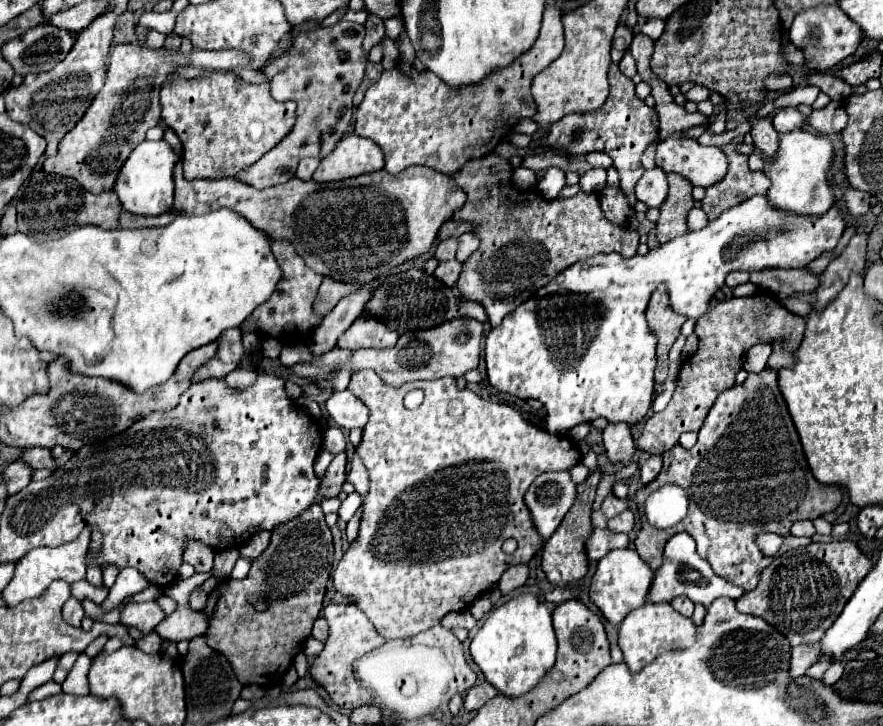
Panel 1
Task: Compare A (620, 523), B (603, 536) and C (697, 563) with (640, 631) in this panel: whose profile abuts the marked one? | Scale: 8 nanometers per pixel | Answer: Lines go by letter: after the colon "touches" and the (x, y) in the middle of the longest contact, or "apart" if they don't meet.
A: apart
B: apart
C: touches (658, 602)

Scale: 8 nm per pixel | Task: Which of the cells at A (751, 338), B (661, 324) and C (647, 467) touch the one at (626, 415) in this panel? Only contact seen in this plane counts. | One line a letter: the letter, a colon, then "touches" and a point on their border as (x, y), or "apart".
A: touches (705, 311)
B: touches (668, 305)
C: apart

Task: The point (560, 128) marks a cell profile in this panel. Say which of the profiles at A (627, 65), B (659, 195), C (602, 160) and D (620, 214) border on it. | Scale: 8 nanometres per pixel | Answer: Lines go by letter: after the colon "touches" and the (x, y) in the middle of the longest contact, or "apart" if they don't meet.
A: touches (622, 72)
B: touches (635, 185)
C: touches (601, 152)
D: touches (624, 195)

